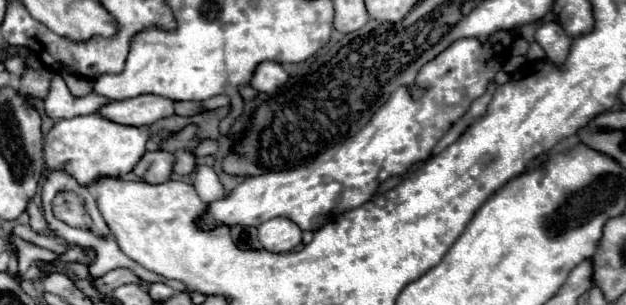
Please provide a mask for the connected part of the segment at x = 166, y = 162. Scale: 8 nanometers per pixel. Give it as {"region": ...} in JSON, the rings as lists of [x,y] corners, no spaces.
{"region":[[[145,152],[145,156],[139,160],[139,164],[133,168],[133,174],[139,176],[139,180],[147,184],[163,184],[171,176],[173,156],[167,152]]]}

